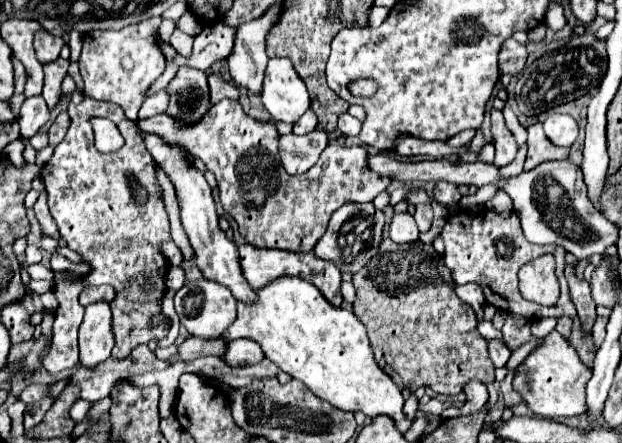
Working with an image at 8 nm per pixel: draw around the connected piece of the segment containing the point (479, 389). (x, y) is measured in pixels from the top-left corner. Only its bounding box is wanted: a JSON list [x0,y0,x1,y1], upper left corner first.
[442,381,486,417]

